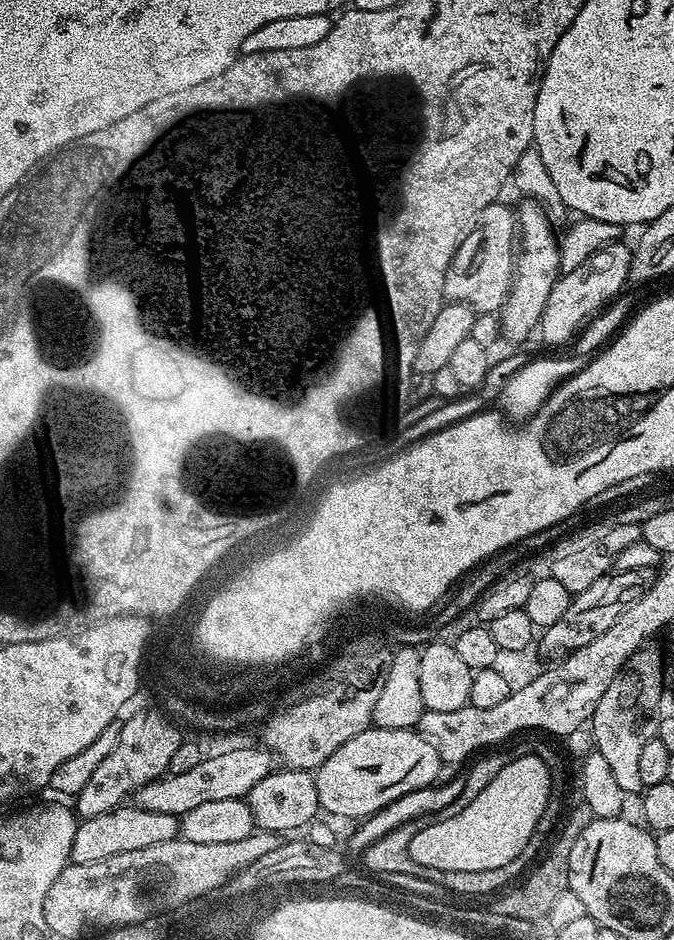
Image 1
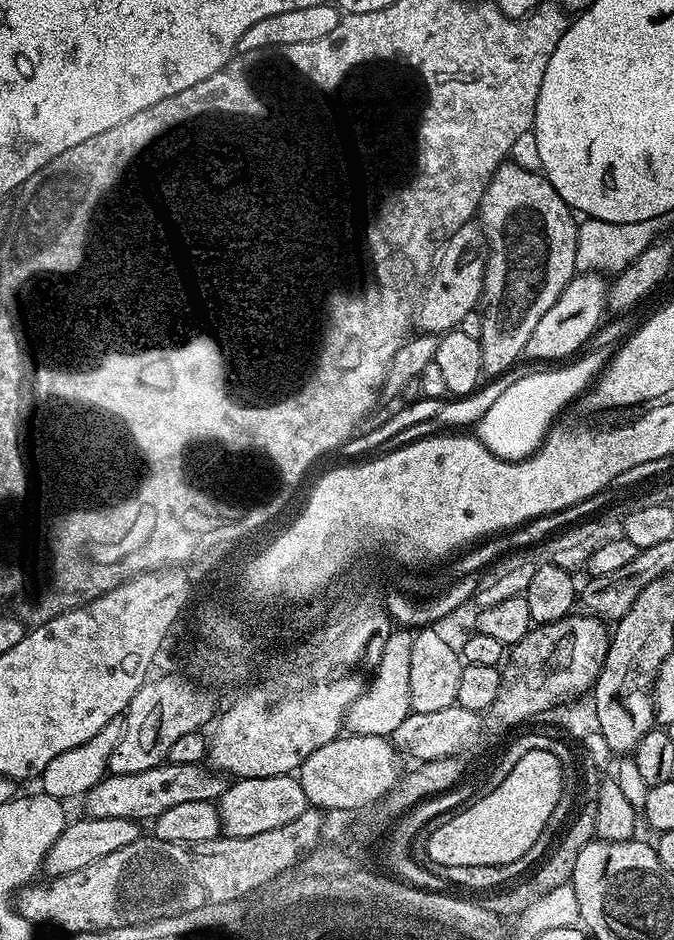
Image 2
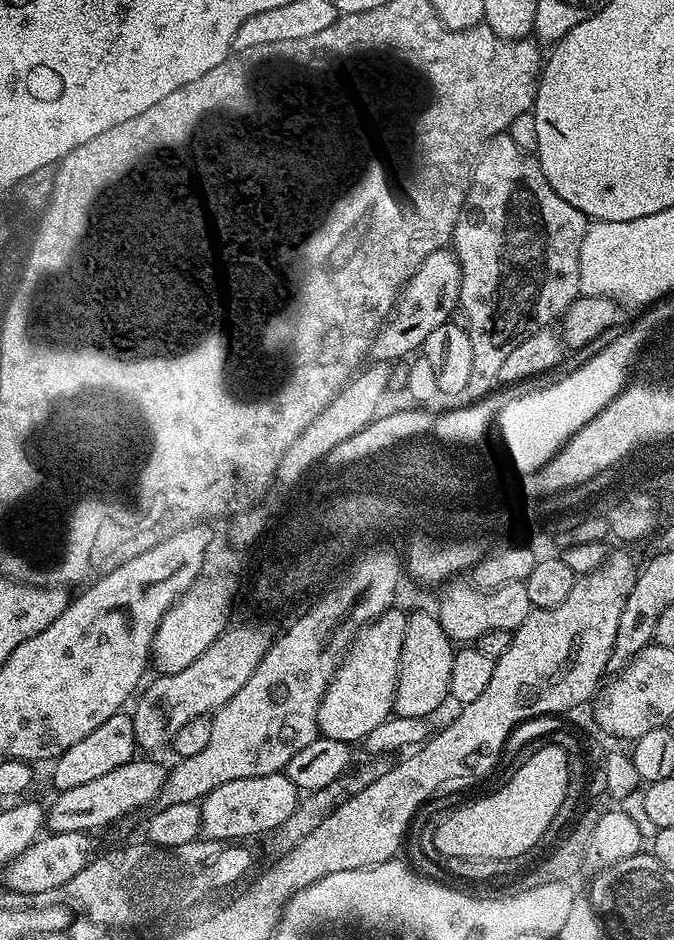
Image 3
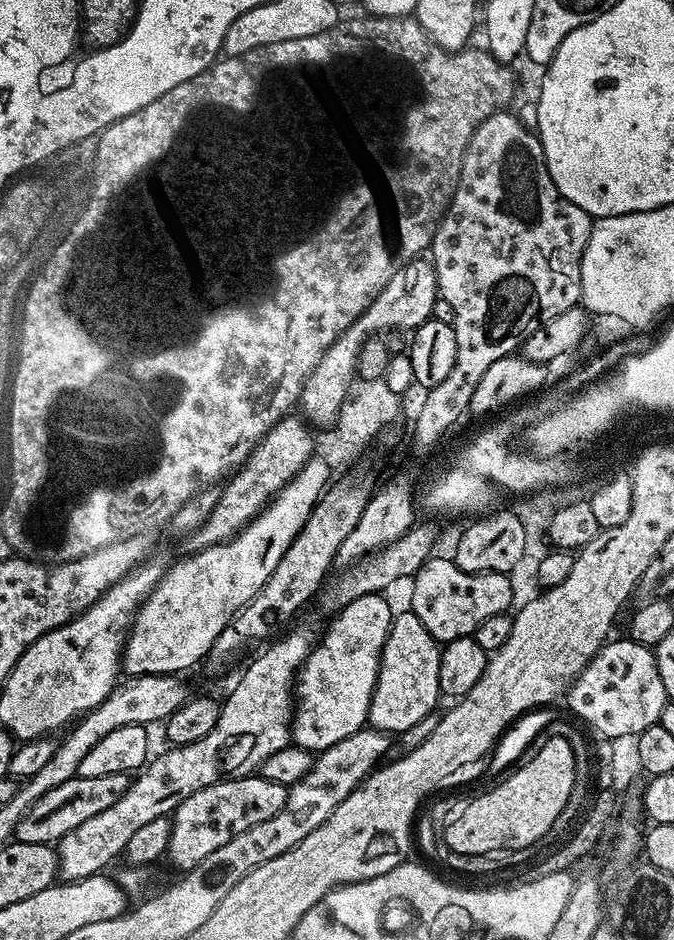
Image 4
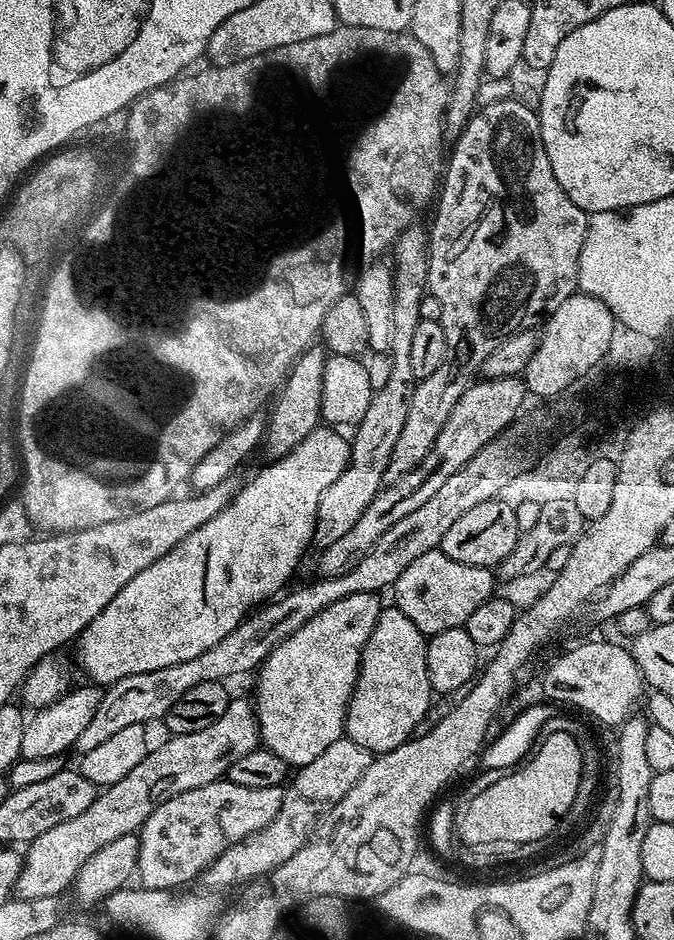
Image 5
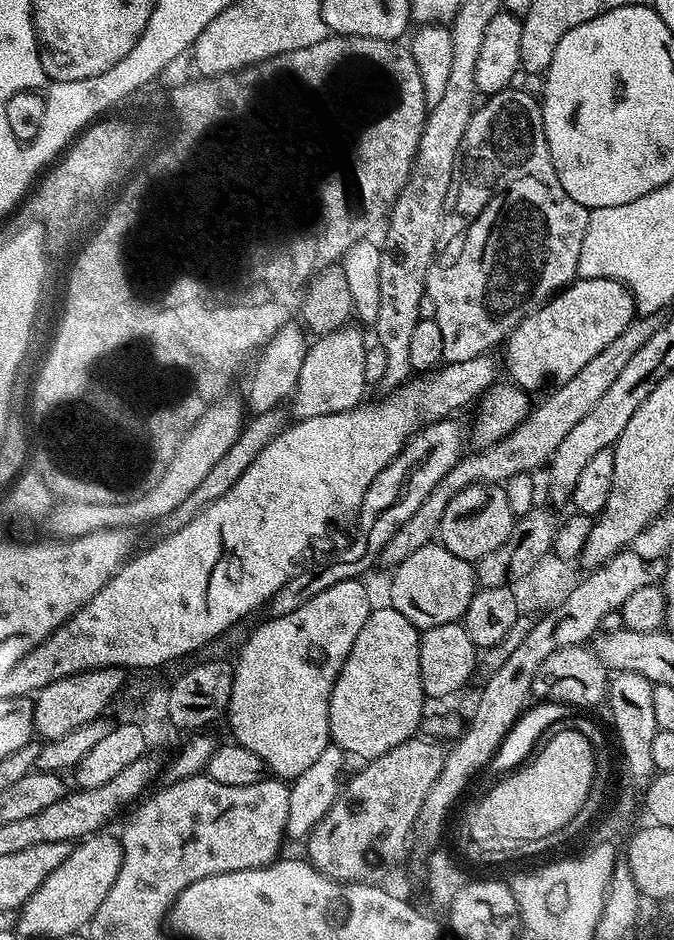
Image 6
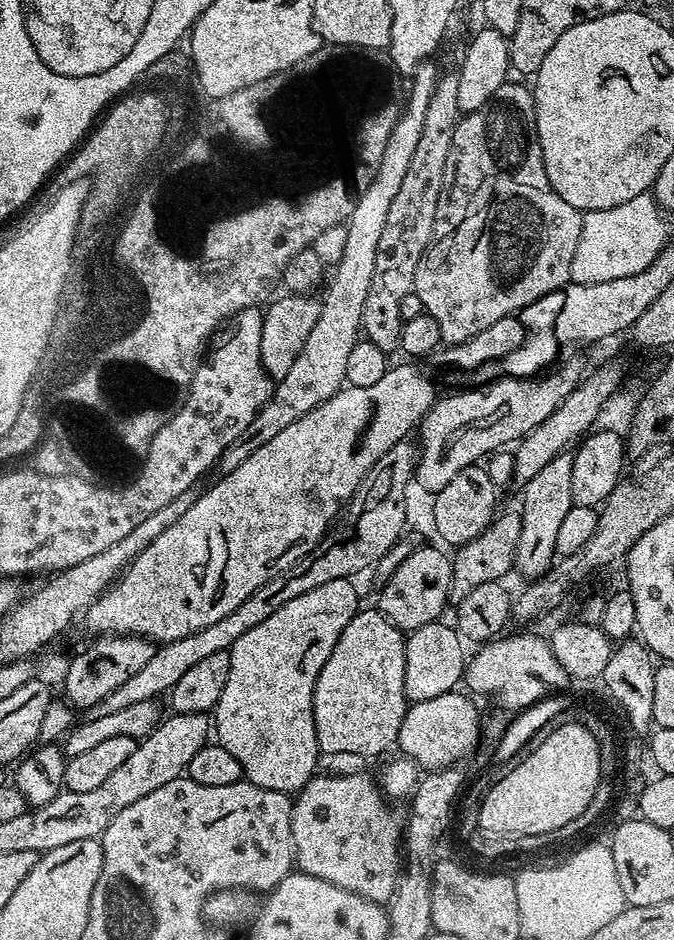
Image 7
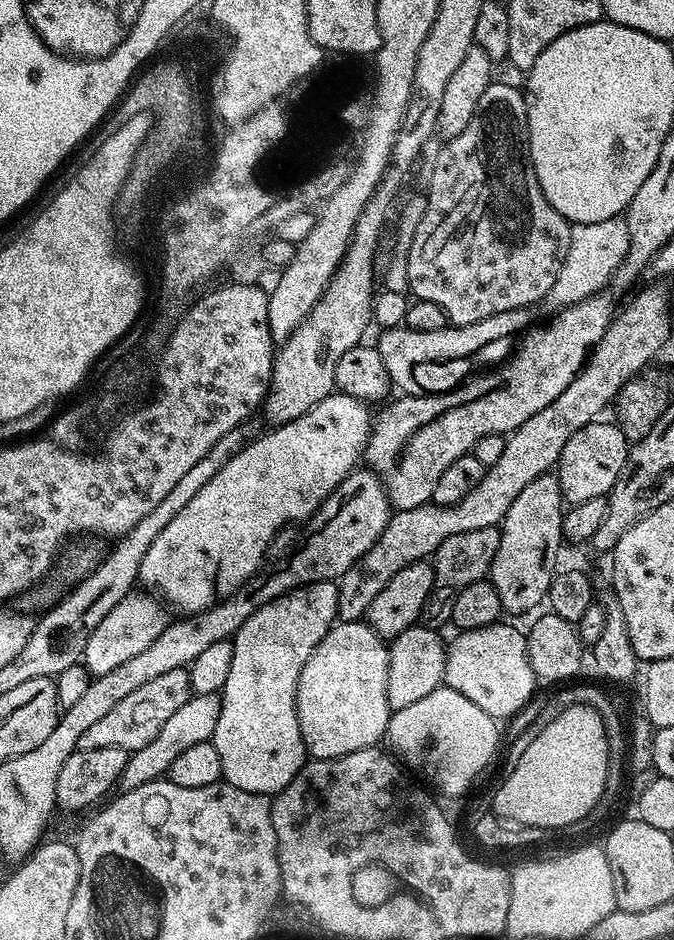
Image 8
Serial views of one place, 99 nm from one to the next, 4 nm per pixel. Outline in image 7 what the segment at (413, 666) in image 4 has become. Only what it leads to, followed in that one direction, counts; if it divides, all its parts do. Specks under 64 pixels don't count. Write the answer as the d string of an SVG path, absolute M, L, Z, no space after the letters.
M372 607L373 609L366 608L357 611L356 616L350 618L350 626L346 626L346 630L342 630L342 638L338 638L338 642L334 646L330 658L326 658L326 666L322 666L322 674L318 674L312 709L314 710L314 726L318 734L320 751L327 755L329 752L332 756L376 756L379 752L386 751L391 744L393 747L399 741L400 727L404 721L404 715L410 707L410 701L404 695L404 667L406 666L406 654L404 653L405 633L388 621L388 617L383 612L377 610L375 607Z

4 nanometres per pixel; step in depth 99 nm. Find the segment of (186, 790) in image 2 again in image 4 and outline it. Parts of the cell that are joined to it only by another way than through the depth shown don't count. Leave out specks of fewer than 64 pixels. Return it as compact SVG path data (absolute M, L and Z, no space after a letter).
M129 773L105 774L98 778L82 778L76 775L73 780L62 782L62 786L54 786L54 790L46 790L16 826L15 839L21 844L55 845L70 830L78 830L82 822L94 818L94 814L102 814L102 810L114 806L122 794L126 794L130 783Z

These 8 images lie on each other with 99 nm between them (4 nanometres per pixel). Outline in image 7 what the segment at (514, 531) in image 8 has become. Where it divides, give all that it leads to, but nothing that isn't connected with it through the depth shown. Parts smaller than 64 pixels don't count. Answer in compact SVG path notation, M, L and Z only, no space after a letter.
M566 451L550 466L545 466L534 474L523 485L524 488L524 512L519 513L520 518L520 538L518 540L518 550L516 551L515 567L520 568L524 576L537 576L543 578L548 575L548 571L553 567L557 559L556 543L558 542L558 530L562 527L562 522L566 518L566 513L572 509L572 483L574 482L574 462L573 453Z

